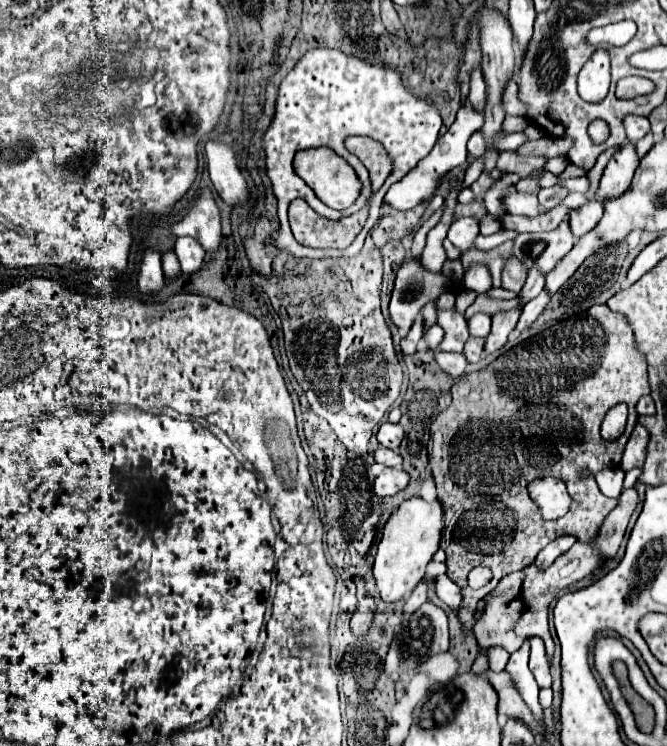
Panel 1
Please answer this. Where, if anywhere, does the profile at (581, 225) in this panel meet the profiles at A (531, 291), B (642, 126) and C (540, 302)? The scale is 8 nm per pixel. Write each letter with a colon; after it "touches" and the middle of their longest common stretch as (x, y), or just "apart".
A: apart
B: apart
C: apart

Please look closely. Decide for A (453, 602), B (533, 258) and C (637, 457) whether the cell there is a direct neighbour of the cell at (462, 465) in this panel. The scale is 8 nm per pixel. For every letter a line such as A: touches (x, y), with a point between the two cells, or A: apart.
A: touches (458, 587)
B: apart
C: touches (626, 444)

